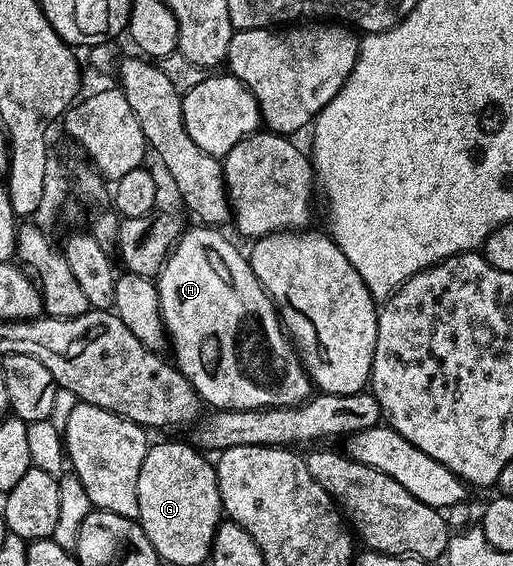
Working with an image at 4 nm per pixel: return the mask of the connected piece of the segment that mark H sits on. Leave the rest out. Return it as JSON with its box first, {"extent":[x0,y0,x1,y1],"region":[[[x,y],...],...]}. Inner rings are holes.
{"extent":[155,224,314,410],"region":[[[196,224],[196,227],[185,229],[180,236],[180,241],[176,243],[172,254],[164,262],[158,277],[155,279],[156,294],[160,298],[160,314],[164,317],[164,328],[167,341],[170,343],[170,350],[176,353],[174,357],[175,365],[190,380],[190,384],[196,389],[200,396],[201,403],[217,410],[249,410],[250,408],[270,408],[271,406],[296,406],[304,402],[313,393],[314,387],[311,378],[304,365],[300,362],[300,356],[296,352],[295,345],[288,337],[284,323],[280,320],[280,314],[276,310],[276,305],[272,303],[271,296],[262,288],[260,281],[254,276],[250,268],[245,251],[239,250],[230,239],[224,235],[225,231],[220,228],[213,228],[207,224]]]}

